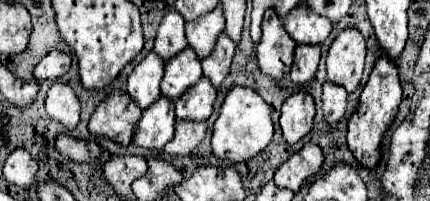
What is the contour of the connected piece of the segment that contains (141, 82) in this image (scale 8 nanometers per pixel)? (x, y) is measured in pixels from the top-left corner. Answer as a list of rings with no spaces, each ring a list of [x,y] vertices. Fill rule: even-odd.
[[[150,52],[128,76],[126,92],[142,110],[152,106],[160,98],[162,74],[164,74],[164,60],[154,52]]]

